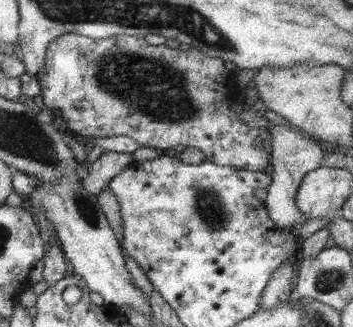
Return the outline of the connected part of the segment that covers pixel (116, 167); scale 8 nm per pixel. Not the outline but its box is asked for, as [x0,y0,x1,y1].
[82,151,133,197]

